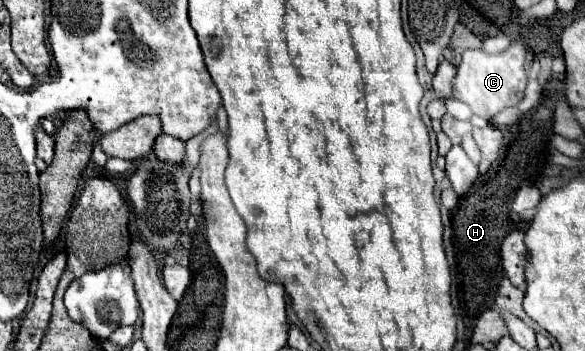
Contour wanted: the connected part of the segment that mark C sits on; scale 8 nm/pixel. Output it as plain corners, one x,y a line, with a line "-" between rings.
513,43
509,49
497,55
467,49
453,79
453,97
467,103
475,115
491,119
499,111
513,107
523,99
523,89
527,83
523,61
525,61
525,47
521,43

